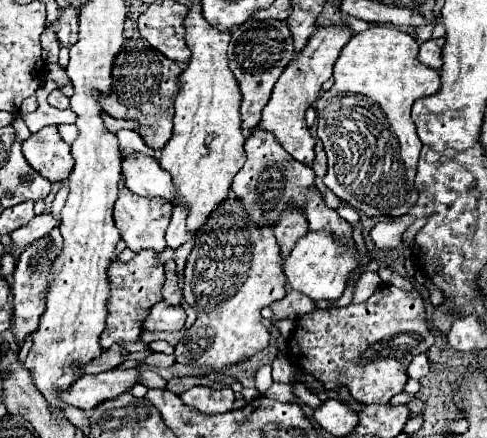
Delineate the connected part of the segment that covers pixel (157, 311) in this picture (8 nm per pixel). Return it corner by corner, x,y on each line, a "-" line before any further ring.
157,302
141,322
143,332
177,332
185,324
185,310
181,306
169,306
167,302

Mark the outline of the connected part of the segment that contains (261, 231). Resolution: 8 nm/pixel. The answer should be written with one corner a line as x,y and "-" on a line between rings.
231,190
229,196
209,214
203,228
195,232
195,248
191,250
183,272
183,292
187,304
197,310
197,320
185,334
185,346
183,342
175,346
175,360
199,366
203,372
221,372
225,366
231,366
241,358
253,356
255,352
263,350
271,334
269,328
263,326
261,310
285,296
285,278
281,266
283,258
279,244
273,236
273,226
253,226
243,202

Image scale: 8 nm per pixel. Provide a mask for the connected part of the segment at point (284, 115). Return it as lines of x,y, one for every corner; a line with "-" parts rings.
347,24
341,26
321,26
317,28
307,46
301,50
299,58
295,56
291,60
291,64
287,66
287,70
279,76
271,100
269,104
263,108
263,120
261,126
269,132
273,132
277,136
277,142
283,144
283,148
299,162
303,164
311,164
315,158
313,146
315,140
309,134
309,126
305,122
305,110
313,104
313,100
319,96
321,92
321,84
327,82
333,74
333,64
339,58
341,48
349,42
349,38
353,36
353,30

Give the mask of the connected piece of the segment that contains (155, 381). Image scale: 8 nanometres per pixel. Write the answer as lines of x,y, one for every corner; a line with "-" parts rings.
139,364
137,370
139,370
139,382
145,384
147,388
165,388
167,382
157,372
153,372
147,364

